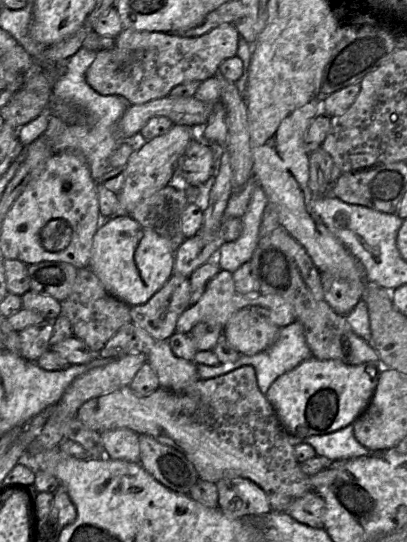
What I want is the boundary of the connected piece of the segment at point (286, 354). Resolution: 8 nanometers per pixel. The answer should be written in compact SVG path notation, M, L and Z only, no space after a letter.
M296 320L290 325L280 328L275 342L265 350L254 355L243 355L234 362L221 363L217 366L197 364L197 372L200 379L215 378L227 374L242 366L252 366L255 369L257 383L260 391L265 395L272 383L284 373L294 369L301 362L313 357L307 345L303 324Z

